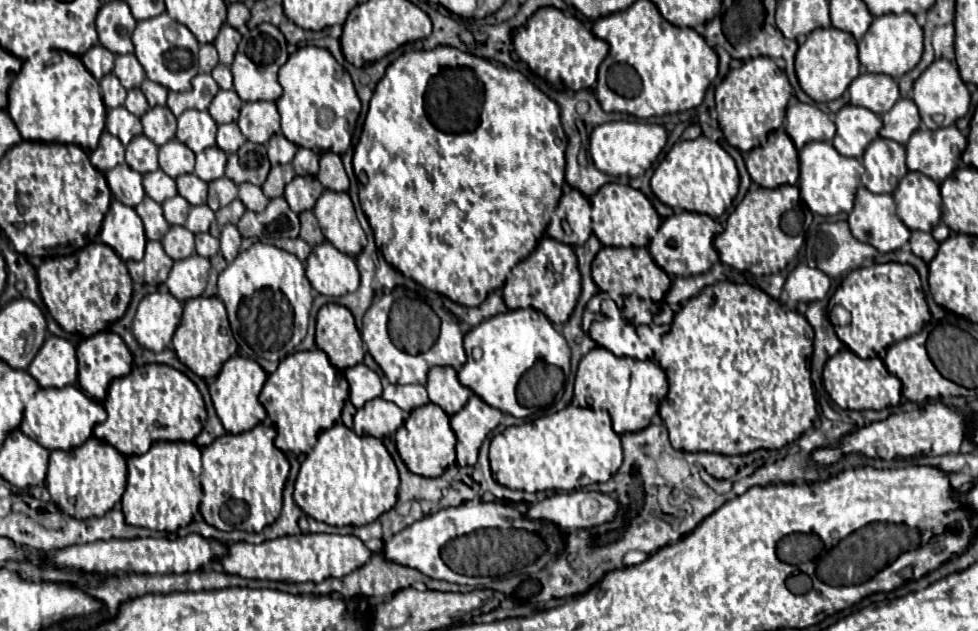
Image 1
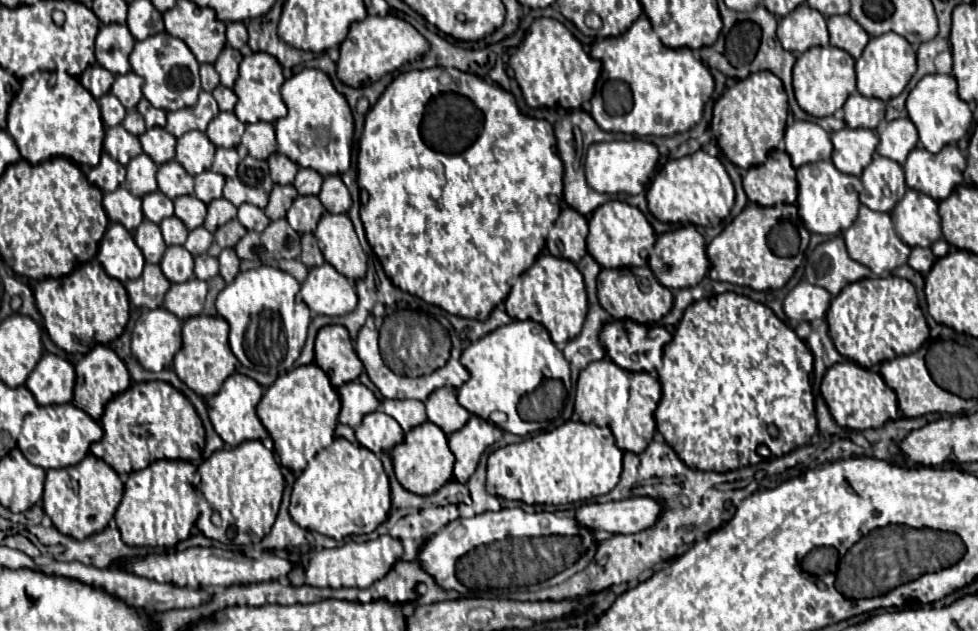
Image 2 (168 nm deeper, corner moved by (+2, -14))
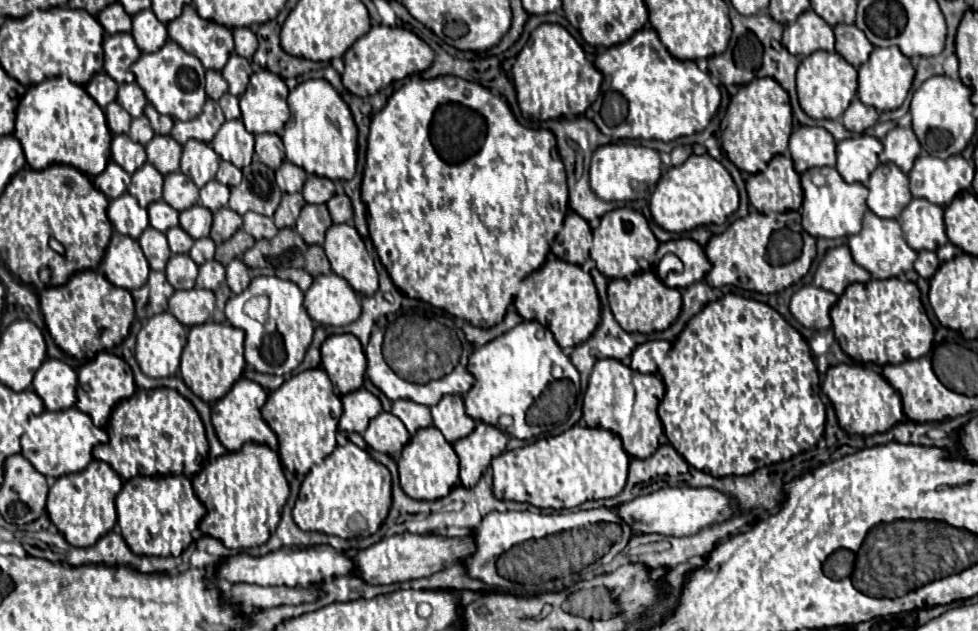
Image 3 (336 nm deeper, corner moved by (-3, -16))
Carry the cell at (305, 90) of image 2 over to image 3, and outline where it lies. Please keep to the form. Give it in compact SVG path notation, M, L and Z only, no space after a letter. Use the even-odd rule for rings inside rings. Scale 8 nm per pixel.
M306 80L298 84L290 96L290 120L282 130L282 142L286 148L286 158L304 168L308 174L316 174L330 180L352 180L356 172L356 124L352 120L350 108L338 96L326 80Z

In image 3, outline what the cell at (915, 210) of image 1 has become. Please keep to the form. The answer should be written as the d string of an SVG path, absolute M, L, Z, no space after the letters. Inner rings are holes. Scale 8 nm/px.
M912 198L910 204L898 216L904 238L910 248L938 250L948 242L944 226L944 210L924 198Z

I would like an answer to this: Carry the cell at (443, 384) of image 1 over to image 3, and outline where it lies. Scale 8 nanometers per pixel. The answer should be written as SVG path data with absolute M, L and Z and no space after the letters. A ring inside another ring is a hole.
M444 396L430 410L432 410L434 426L444 434L444 438L450 444L468 436L476 426L476 422L470 420L470 416L466 416L462 396Z

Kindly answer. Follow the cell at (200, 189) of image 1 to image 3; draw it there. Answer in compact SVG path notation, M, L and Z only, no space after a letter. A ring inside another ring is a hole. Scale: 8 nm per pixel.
M198 204L180 214L180 228L186 230L194 240L208 236L210 226L212 226L212 212Z

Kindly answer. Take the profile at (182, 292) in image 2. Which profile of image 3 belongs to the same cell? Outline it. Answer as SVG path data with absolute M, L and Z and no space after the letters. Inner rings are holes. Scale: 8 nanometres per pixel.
M192 288L192 290L178 290L168 300L170 312L176 320L184 326L196 326L210 320L214 312L214 292Z

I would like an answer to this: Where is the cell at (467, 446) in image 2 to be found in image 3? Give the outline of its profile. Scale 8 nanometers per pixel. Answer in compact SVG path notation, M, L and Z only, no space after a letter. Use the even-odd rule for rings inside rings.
M478 422L474 432L454 444L460 458L460 482L464 488L474 488L482 474L490 468L492 458L506 450L508 434L496 426Z

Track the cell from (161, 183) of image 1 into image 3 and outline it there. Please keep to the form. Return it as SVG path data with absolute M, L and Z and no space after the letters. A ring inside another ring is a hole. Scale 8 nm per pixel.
M164 200L150 204L148 214L150 214L150 226L156 228L158 232L166 232L168 228L178 226L178 212Z

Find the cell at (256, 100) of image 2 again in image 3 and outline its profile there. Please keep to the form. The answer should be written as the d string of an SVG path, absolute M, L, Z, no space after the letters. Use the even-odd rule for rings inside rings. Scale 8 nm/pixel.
M268 70L252 74L246 92L240 96L246 130L250 134L280 134L290 118L286 98L288 88L280 76Z

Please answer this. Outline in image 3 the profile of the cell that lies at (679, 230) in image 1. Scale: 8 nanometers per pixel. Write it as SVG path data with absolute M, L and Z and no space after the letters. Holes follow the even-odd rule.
M680 238L680 240L670 240L670 242L660 244L656 258L654 258L654 266L660 262L660 258L666 252L676 254L684 264L684 270L678 276L668 276L664 280L670 288L686 288L694 282L700 282L700 280L704 280L706 272L710 270L710 260L706 260L704 250L698 246L698 242L694 242L690 238Z

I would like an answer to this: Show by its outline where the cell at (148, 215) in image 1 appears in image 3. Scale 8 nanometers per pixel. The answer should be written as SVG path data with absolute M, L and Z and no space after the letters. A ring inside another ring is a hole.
M146 228L146 232L142 232L138 242L140 242L140 248L142 248L150 268L152 270L164 270L170 254L172 254L168 248L166 236L154 228Z

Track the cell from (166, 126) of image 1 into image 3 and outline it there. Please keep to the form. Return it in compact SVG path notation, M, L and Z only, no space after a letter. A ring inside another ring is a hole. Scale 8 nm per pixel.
M154 136L146 144L146 154L148 162L158 168L158 172L172 174L180 170L180 156L182 156L182 146L172 138L172 136Z

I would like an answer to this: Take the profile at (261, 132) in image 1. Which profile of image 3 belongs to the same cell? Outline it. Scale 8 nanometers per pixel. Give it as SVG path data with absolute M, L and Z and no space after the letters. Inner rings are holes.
M258 134L256 136L256 156L262 164L276 170L284 162L284 146L278 134Z

